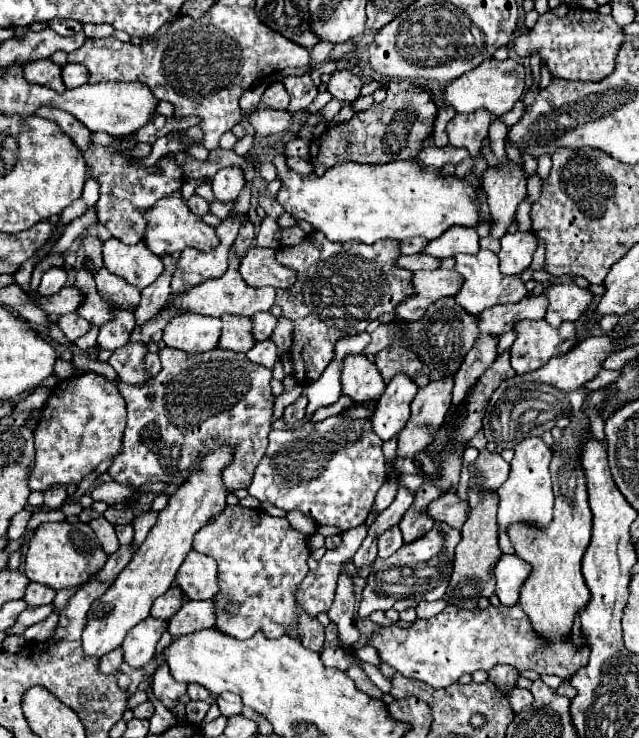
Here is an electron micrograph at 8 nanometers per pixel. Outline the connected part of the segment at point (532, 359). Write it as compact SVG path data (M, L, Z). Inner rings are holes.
M519 320L513 324L513 330L517 338L511 346L511 366L517 374L535 372L549 358L569 352L577 340L573 322L553 328L545 320Z

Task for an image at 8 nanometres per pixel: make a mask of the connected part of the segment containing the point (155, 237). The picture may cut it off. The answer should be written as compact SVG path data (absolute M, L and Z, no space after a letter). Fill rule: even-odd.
M179 190L179 192L175 192L175 196L163 196L163 200L159 200L159 204L155 204L153 208L147 208L145 244L153 254L161 256L161 254L167 254L167 252L181 252L187 246L209 252L211 248L215 248L219 244L219 238L215 236L211 226L207 226L199 216L195 216L189 210L189 206L183 200L181 190Z

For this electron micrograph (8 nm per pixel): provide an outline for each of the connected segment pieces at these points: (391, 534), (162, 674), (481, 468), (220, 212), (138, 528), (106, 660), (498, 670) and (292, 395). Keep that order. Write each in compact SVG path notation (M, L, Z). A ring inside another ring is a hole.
M397 526L385 530L385 532L379 536L379 556L381 556L381 558L391 556L401 544L403 544L403 536L401 536L401 532L399 532Z
M161 664L153 674L153 694L155 698L177 716L179 722L185 720L185 704L179 702L179 698L187 692L187 684L179 684L173 680L167 664Z
M481 450L479 458L469 466L469 470L471 470L471 482L483 484L491 490L497 490L511 472L509 462L505 462L501 454L489 452L489 450ZM475 472L479 472L481 478L475 478Z
M213 201L209 206L209 211L218 216L221 219L224 219L228 216L229 212L232 210L235 201L223 203L220 201Z
M147 510L147 512L139 514L139 516L135 516L135 520L133 520L135 534L133 534L133 544L131 544L135 550L137 550L137 548L143 544L143 540L145 540L145 538L147 538L147 534L149 534L149 530L155 526L157 514L159 514L159 512Z
M117 648L117 650L113 650L101 658L99 672L101 674L117 674L121 664L123 664L123 652L121 652L121 648Z
M495 666L489 670L489 680L501 690L501 692L509 692L511 688L515 688L519 678L519 672L511 666Z
M287 375L282 381L284 389L282 394L275 399L272 415L273 422L283 415L285 408L289 404L295 402L295 400L297 400L302 395L302 386L298 384L296 380L290 379L294 379L293 376Z

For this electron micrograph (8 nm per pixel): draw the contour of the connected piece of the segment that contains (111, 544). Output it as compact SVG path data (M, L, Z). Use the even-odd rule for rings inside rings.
M104 517L91 520L89 525L108 555L115 553L119 549L120 544L115 533L114 525L109 523Z

